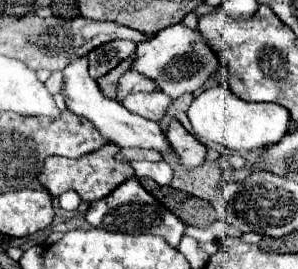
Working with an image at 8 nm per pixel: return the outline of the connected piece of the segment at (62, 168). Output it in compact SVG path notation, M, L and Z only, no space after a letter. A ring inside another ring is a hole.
M105 144L103 148L99 148L99 150L91 152L91 154L85 154L85 158L81 156L77 160L61 158L61 156L49 156L45 160L45 164L43 164L41 174L39 174L39 182L49 190L51 196L61 196L67 190L75 190L81 196L81 200L85 200L85 202L93 202L93 200L105 198L119 184L123 184L125 180L135 176L129 162L115 160L117 152L119 152L117 146Z

